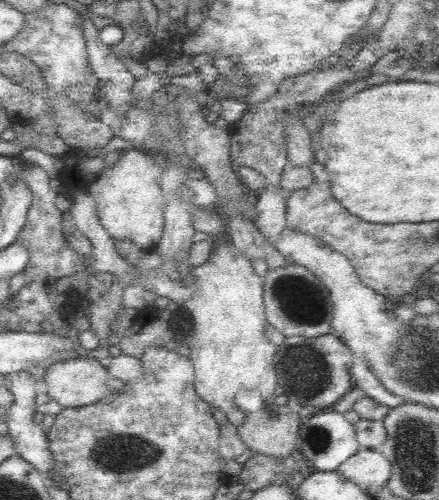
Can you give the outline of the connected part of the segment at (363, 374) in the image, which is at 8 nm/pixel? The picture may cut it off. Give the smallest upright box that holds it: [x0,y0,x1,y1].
[351,359,408,408]

